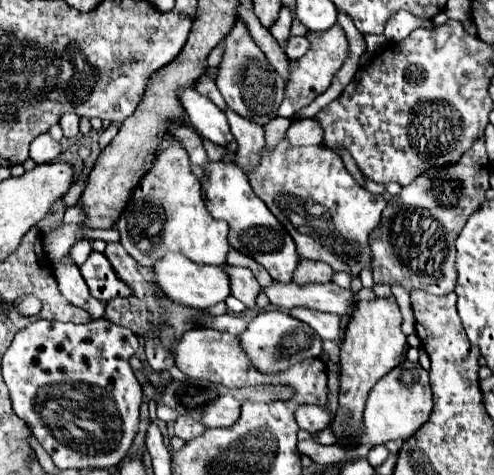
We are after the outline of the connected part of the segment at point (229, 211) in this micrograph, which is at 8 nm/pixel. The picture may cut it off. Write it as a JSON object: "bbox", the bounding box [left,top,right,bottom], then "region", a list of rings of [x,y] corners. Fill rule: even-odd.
{"bbox":[202,163,300,283],"region":[[[208,163],[204,167],[202,191],[208,213],[214,219],[222,219],[228,223],[230,247],[258,261],[274,281],[290,283],[292,273],[300,261],[296,257],[296,245],[292,237],[288,237],[288,231],[280,225],[280,221],[276,221],[276,217],[268,211],[264,201],[252,191],[242,169],[232,163]]]}

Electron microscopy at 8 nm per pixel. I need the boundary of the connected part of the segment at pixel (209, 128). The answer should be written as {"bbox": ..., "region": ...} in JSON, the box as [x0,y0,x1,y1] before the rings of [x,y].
{"bbox":[180,89,234,147],"region":[[[184,89],[180,91],[180,101],[190,117],[192,127],[204,139],[220,147],[228,147],[234,141],[226,115],[208,97],[200,95],[196,89]]]}

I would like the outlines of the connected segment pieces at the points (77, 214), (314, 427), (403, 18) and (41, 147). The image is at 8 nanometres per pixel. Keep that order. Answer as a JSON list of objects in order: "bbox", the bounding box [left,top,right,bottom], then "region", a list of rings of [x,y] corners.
[{"bbox":[60,205,84,225],"region":[[[76,205],[76,207],[72,207],[72,211],[70,209],[66,209],[66,213],[64,213],[64,217],[62,217],[62,221],[60,221],[60,225],[70,225],[70,223],[82,223],[84,221],[84,213],[82,213],[82,209]]]},{"bbox":[296,405,332,435],"region":[[[302,405],[296,411],[296,423],[298,423],[298,427],[306,429],[310,435],[316,435],[322,429],[326,429],[330,421],[332,421],[332,417],[330,417],[330,411],[326,407]]]},{"bbox":[384,11,434,41],"region":[[[398,11],[387,21],[384,35],[389,41],[402,41],[418,27],[434,27],[430,21],[418,19],[408,11]]]},{"bbox":[30,133,62,163],"region":[[[48,133],[38,135],[38,137],[30,143],[30,159],[34,159],[36,163],[50,163],[50,161],[54,161],[60,153],[62,153],[60,143],[54,141]]]}]

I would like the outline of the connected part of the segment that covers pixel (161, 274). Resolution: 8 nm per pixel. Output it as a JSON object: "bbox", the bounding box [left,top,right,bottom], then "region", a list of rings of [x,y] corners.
{"bbox":[154,253,230,309],"region":[[[168,253],[168,257],[164,257],[162,261],[156,263],[154,273],[156,273],[156,281],[164,289],[164,293],[172,301],[188,305],[188,307],[208,309],[208,307],[224,301],[230,295],[230,279],[228,279],[228,273],[224,267],[198,265],[198,263],[188,261],[180,253]]]}

